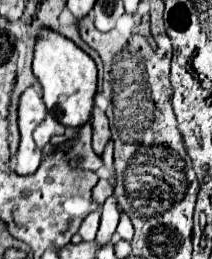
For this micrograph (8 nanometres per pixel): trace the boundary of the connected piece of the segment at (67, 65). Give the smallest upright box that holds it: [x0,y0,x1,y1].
[32,28,96,128]

